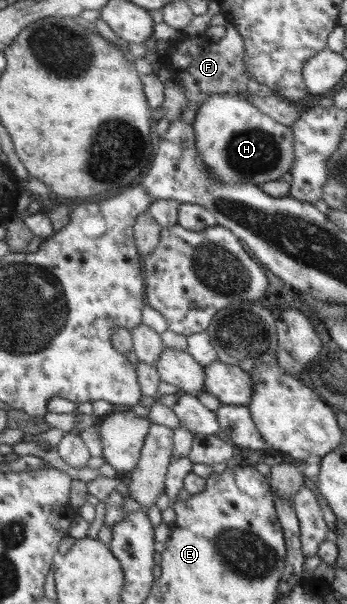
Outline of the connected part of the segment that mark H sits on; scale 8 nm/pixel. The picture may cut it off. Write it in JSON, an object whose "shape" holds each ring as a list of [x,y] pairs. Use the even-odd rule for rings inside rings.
{"shape":[[[210,94],[198,108],[193,130],[195,144],[205,168],[226,185],[253,183],[257,186],[280,180],[294,161],[291,126],[278,123],[238,94]]]}

